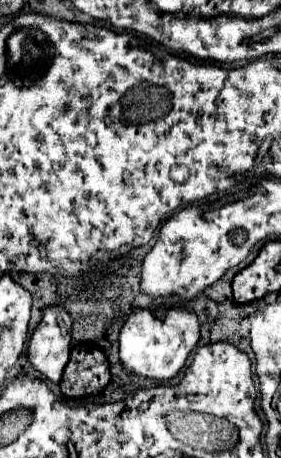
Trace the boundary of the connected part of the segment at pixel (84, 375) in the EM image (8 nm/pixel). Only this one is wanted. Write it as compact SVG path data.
M77 344L71 350L71 360L65 366L61 392L67 398L87 398L99 394L109 384L109 362L101 348L91 350L91 344Z

